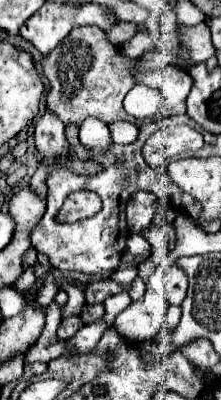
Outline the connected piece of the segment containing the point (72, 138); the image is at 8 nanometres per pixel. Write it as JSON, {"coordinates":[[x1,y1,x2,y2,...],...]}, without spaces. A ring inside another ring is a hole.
{"coordinates":[[70,124,65,128,65,136,76,152,76,156,79,156,79,160,85,160,85,150,83,150,83,146,79,142,78,133,79,127,75,124]]}

